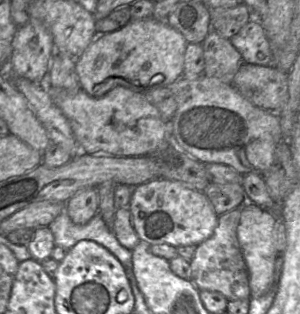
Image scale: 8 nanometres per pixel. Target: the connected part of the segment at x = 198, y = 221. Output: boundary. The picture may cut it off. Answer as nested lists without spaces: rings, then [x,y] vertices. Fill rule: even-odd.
[[[154,178],[135,186],[128,208],[137,235],[150,245],[197,246],[213,234],[218,222],[218,215],[203,192],[166,178]]]

